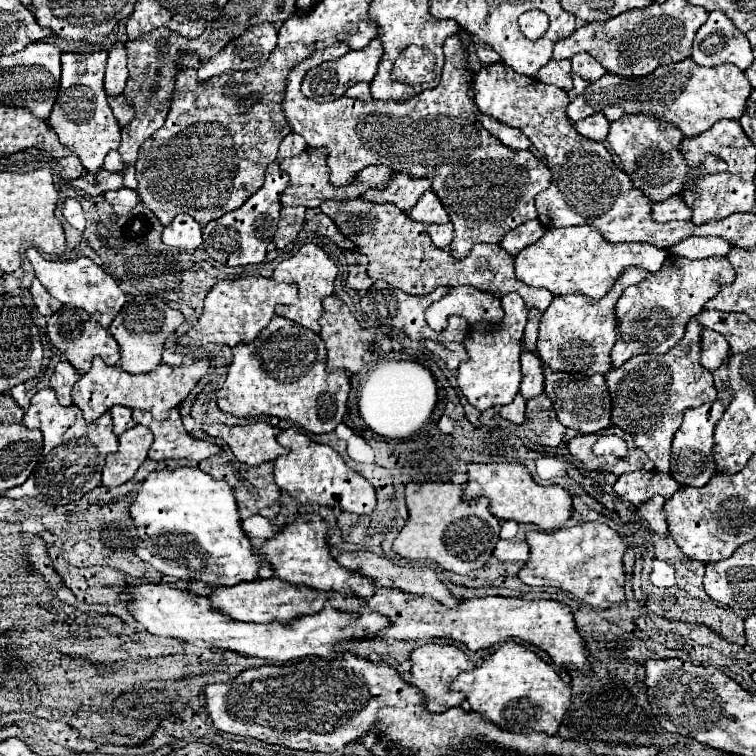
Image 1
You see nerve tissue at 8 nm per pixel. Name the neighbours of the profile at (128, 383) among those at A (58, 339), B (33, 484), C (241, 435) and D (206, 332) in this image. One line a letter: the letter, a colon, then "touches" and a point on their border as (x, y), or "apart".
A: touches (102, 359)
B: touches (83, 414)
C: apart
D: apart

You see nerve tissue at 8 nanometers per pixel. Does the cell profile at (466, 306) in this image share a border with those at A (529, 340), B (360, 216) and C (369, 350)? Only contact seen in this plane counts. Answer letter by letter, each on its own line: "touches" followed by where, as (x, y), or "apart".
A: apart
B: touches (476, 288)
C: apart

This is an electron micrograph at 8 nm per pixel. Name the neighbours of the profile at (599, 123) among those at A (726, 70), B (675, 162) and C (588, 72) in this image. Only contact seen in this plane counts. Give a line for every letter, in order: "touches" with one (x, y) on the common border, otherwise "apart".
A: touches (588, 116)
B: touches (608, 130)
C: apart

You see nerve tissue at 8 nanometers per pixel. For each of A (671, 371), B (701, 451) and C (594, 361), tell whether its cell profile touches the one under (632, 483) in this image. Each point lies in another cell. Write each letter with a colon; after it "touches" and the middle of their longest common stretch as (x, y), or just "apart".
A: touches (661, 472)
B: touches (675, 479)
C: apart

